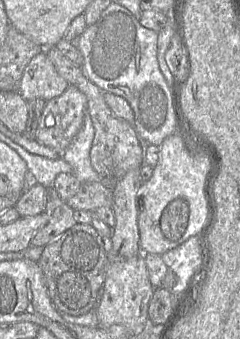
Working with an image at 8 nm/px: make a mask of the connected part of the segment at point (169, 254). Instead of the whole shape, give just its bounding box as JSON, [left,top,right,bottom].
[160,235,200,302]

